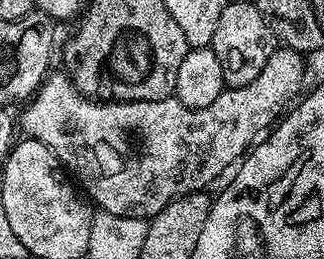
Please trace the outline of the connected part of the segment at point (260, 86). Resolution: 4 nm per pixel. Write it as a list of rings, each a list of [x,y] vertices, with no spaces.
[[[290,46],[274,48],[271,52],[271,56],[267,60],[267,64],[263,64],[263,72],[259,72],[259,76],[255,76],[255,80],[251,80],[249,86],[235,86],[222,90],[221,94],[215,96],[215,100],[211,100],[211,104],[207,104],[207,108],[203,108],[202,110],[192,110],[191,108],[187,108],[173,96],[164,98],[158,102],[102,102],[100,100],[90,100],[73,87],[73,81],[71,81],[68,74],[64,72],[58,72],[58,74],[56,74],[56,72],[53,72],[46,77],[45,81],[42,82],[40,86],[37,87],[36,94],[33,95],[28,105],[24,107],[26,110],[22,112],[21,118],[19,114],[19,126],[20,129],[21,126],[25,129],[24,133],[28,135],[28,137],[39,140],[43,144],[47,144],[47,148],[51,148],[51,152],[57,157],[57,161],[61,163],[62,167],[64,167],[74,179],[76,179],[79,183],[80,189],[84,191],[94,203],[97,201],[98,204],[101,205],[99,207],[104,213],[114,214],[117,217],[123,218],[142,218],[148,220],[152,218],[153,215],[160,212],[161,209],[172,200],[172,198],[179,198],[183,194],[196,194],[209,188],[205,186],[211,185],[229,165],[232,167],[234,163],[236,163],[238,159],[240,159],[242,155],[244,155],[246,151],[258,141],[259,135],[262,132],[268,131],[270,127],[274,125],[275,119],[278,115],[280,115],[282,111],[284,111],[286,107],[288,107],[290,103],[302,93],[301,85],[305,82],[304,61],[306,62],[306,59],[303,57],[300,50],[293,50]]]

